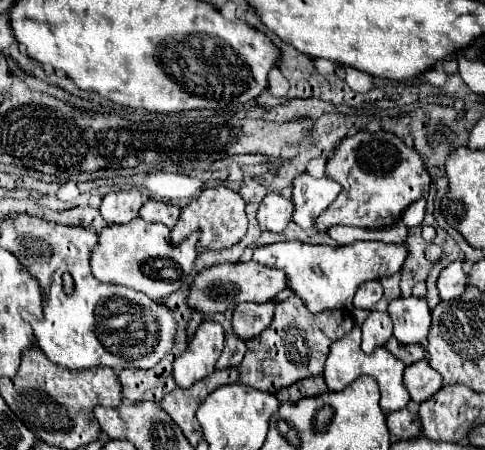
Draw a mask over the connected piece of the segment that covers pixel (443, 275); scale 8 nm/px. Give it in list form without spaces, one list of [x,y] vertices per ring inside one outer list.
[[[461,261],[449,263],[437,277],[437,291],[443,301],[449,301],[461,295],[465,291],[465,285],[467,285],[467,275],[463,271]]]

